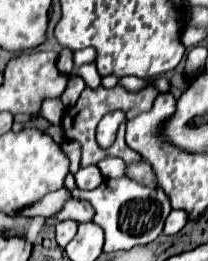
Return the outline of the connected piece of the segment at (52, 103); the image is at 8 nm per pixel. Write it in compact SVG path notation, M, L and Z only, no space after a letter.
M44 100L42 108L40 108L40 116L44 120L48 120L50 124L60 124L62 120L62 106L58 100Z

